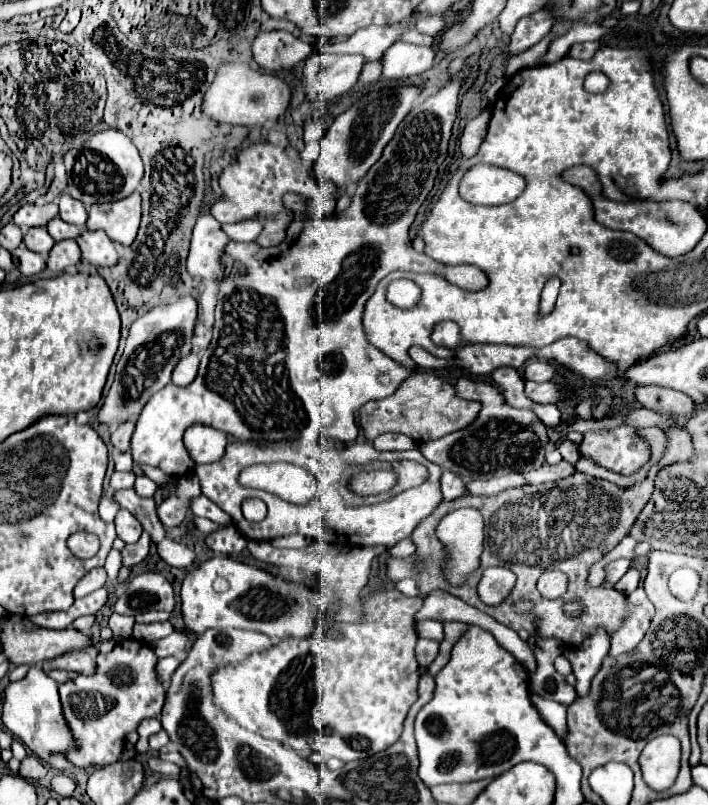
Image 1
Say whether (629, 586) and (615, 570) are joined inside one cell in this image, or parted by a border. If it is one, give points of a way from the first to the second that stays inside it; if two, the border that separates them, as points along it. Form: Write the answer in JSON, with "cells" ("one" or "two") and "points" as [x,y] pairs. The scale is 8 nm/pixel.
{"cells":"two","points":[[617,588],[618,581],[621,581],[621,578],[630,570],[630,567],[632,565]]}

